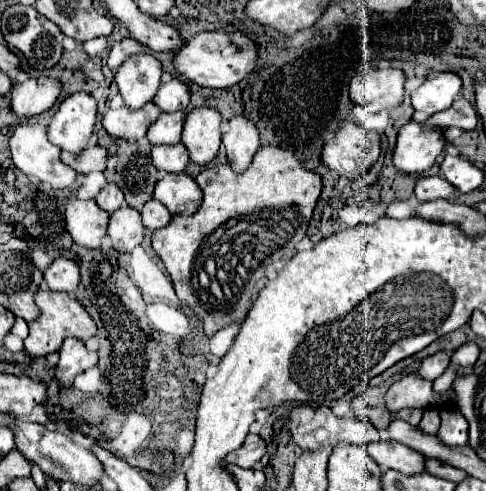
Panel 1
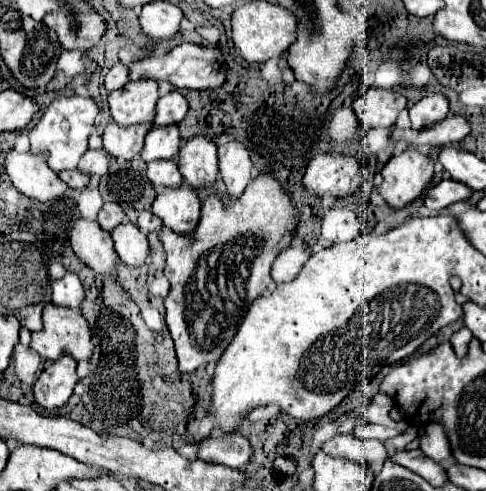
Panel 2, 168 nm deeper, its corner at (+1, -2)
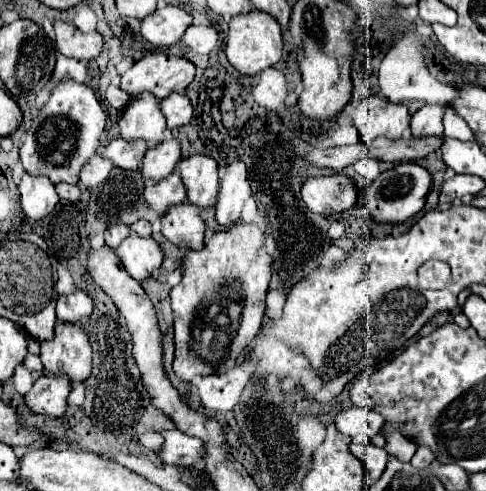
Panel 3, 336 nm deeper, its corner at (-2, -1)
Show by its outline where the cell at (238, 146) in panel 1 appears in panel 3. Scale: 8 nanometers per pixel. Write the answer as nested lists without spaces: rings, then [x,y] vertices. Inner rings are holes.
[[[233,161],[225,171],[223,185],[219,189],[219,201],[215,211],[217,225],[223,229],[235,225],[249,197],[251,197],[251,187],[247,181],[247,169],[241,161]]]

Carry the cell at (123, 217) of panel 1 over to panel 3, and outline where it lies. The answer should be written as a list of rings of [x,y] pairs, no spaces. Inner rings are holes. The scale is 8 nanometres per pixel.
[[[131,233],[115,253],[121,257],[121,263],[127,273],[139,283],[147,281],[149,277],[157,277],[159,267],[163,263],[161,247],[151,237],[141,239],[135,237],[135,233]]]

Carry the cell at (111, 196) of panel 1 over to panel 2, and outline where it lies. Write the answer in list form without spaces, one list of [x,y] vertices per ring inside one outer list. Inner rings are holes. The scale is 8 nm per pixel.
[[[106,202],[102,208],[100,208],[100,214],[98,214],[98,222],[104,230],[112,232],[118,224],[122,224],[126,220],[126,214],[124,210],[116,204],[116,202]]]

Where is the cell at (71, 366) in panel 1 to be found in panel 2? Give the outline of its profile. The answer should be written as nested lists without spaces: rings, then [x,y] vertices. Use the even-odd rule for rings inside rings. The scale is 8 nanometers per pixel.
[[[64,354],[42,370],[34,384],[34,398],[44,408],[58,408],[68,402],[78,380],[76,360]]]

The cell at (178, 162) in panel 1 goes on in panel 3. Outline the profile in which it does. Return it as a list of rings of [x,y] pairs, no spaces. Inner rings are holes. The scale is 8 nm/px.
[[[173,171],[169,177],[165,177],[163,181],[159,181],[159,185],[145,185],[145,191],[143,191],[145,203],[159,217],[163,217],[169,207],[181,205],[183,201],[187,201],[185,195],[187,193],[183,189],[183,181],[181,181],[181,177],[179,177],[177,171]]]

